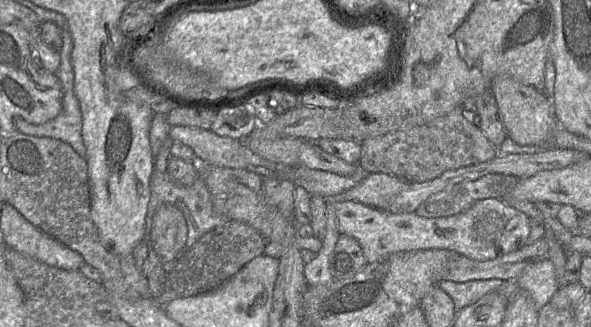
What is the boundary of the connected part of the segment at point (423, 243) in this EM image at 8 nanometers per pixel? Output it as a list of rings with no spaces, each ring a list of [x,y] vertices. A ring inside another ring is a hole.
[[[498,198],[478,200],[464,212],[439,218],[391,213],[355,201],[337,203],[335,212],[341,234],[359,242],[370,264],[393,253],[429,249],[451,250],[476,261],[493,260],[527,245],[531,232],[530,218]]]

